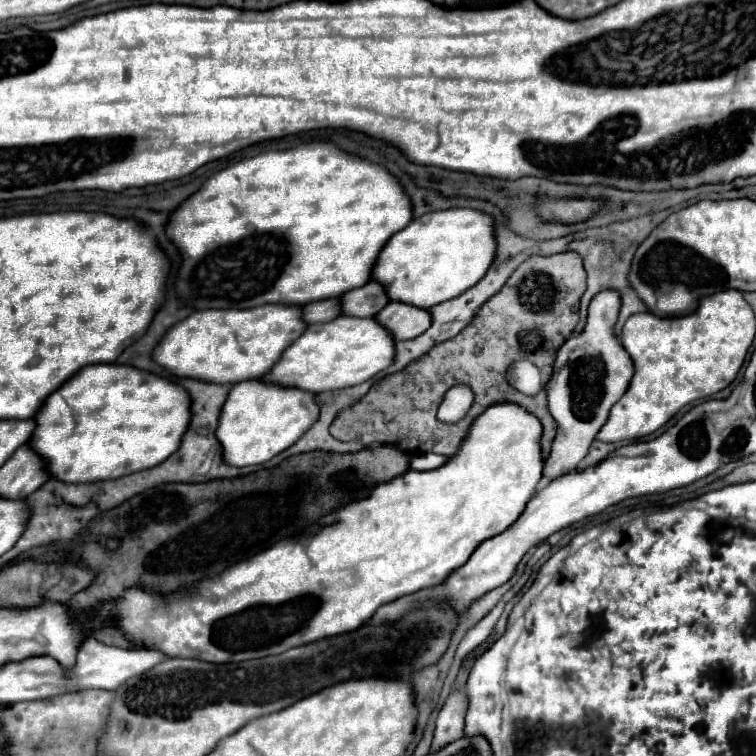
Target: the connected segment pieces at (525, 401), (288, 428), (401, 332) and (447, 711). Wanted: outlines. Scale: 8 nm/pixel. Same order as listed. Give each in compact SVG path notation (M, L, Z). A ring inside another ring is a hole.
M560 253L560 255L552 255L552 257L534 255L534 257L526 259L512 273L512 277L506 281L506 285L476 311L474 321L470 325L466 325L454 339L448 339L448 341L432 347L424 357L416 359L416 363L406 365L404 371L384 377L382 381L372 385L372 389L358 403L350 405L348 409L342 409L336 415L334 423L330 425L332 437L336 437L340 441L360 441L366 447L376 445L376 443L388 445L388 441L390 441L390 443L400 445L400 451L406 451L406 453L432 451L432 453L450 457L454 453L458 453L458 449L460 449L464 437L468 435L468 429L470 429L472 421L478 417L478 413L484 413L484 409L488 409L490 405L496 405L496 403L516 403L520 407L526 407L532 415L536 415L540 419L540 423L544 427L540 445L542 445L542 457L546 459L550 445L554 441L554 435L556 435L556 421L548 413L546 393L538 393L536 397L522 395L514 387L506 385L504 373L514 361L530 359L542 371L542 383L546 383L550 379L556 351L570 337L570 333L574 331L574 327L578 323L578 305L580 305L580 297L584 295L584 289L586 289L586 271L582 265L582 257L578 253ZM564 311L566 311L566 327L560 325L560 319L558 319ZM460 383L472 387L472 391L476 395L474 405L470 407L468 415L460 423L456 423L456 425L440 423L436 419L438 405L442 403L444 393L450 387L460 385Z
M252 379L232 387L226 403L222 405L216 439L222 445L224 461L228 465L260 465L270 461L276 453L282 453L294 445L300 433L304 433L316 419L318 405L312 393L302 389L278 389L276 385Z
M388 303L380 313L376 313L376 321L392 333L398 341L408 341L424 333L430 325L430 313L412 305L402 303Z
M464 689L452 691L442 711L438 713L430 753L438 753L440 749L444 749L444 745L450 745L452 741L464 737L464 715L466 715L466 693Z

